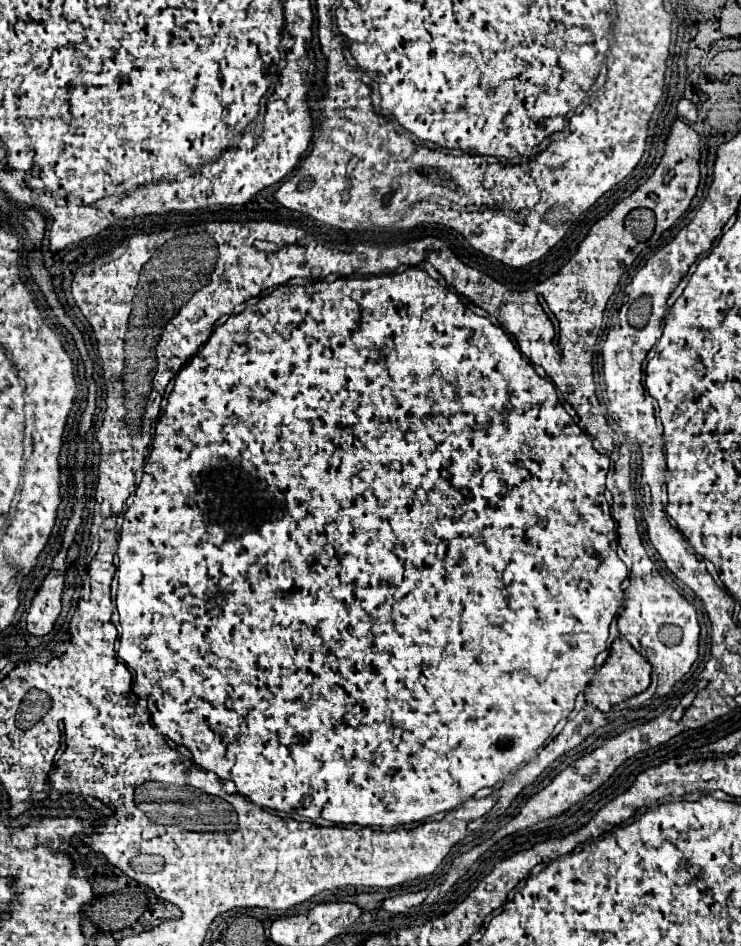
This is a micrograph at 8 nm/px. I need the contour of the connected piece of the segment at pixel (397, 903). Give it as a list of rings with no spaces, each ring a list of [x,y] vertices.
[[[415,892],[415,894],[403,894],[403,896],[395,896],[395,898],[385,898],[382,903],[382,909],[393,914],[407,914],[411,912],[415,906],[419,906],[423,900],[427,898],[427,892]]]

